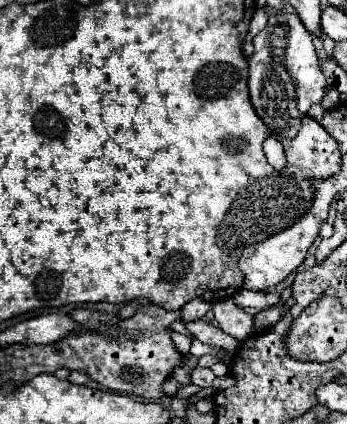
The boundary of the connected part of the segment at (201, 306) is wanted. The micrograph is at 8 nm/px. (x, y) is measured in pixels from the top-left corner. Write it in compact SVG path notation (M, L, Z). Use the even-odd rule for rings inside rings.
M195 298L182 307L180 311L180 320L187 323L196 319L203 318L205 314L211 310L211 308L212 303L201 298Z

